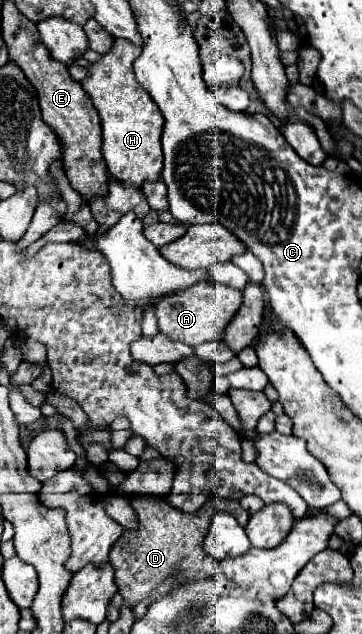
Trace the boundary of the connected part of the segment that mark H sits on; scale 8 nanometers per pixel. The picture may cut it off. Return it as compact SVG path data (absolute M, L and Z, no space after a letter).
M116 39L112 51L102 55L88 71L90 77L82 81L82 89L88 93L102 123L102 153L108 165L110 177L122 185L142 187L146 181L158 181L162 171L162 147L160 133L164 119L152 97L138 85L134 77L134 57L140 49L126 39Z

